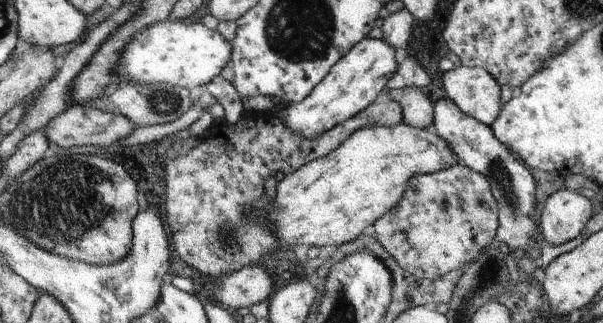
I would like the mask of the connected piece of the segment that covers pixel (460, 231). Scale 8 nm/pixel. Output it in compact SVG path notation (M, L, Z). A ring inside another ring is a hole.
M462 162L447 170L414 176L401 203L374 223L378 243L404 271L424 280L436 280L470 261L472 263L497 235L499 209L497 199L488 191L488 182L484 174L464 166Z

